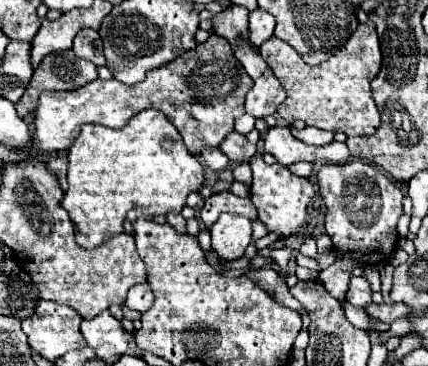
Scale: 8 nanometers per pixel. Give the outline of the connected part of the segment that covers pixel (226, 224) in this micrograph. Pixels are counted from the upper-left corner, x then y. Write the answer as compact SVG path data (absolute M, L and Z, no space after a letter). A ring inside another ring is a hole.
M223 212L219 220L209 228L211 246L223 260L237 260L243 256L245 248L253 242L251 220L245 216L235 216Z

